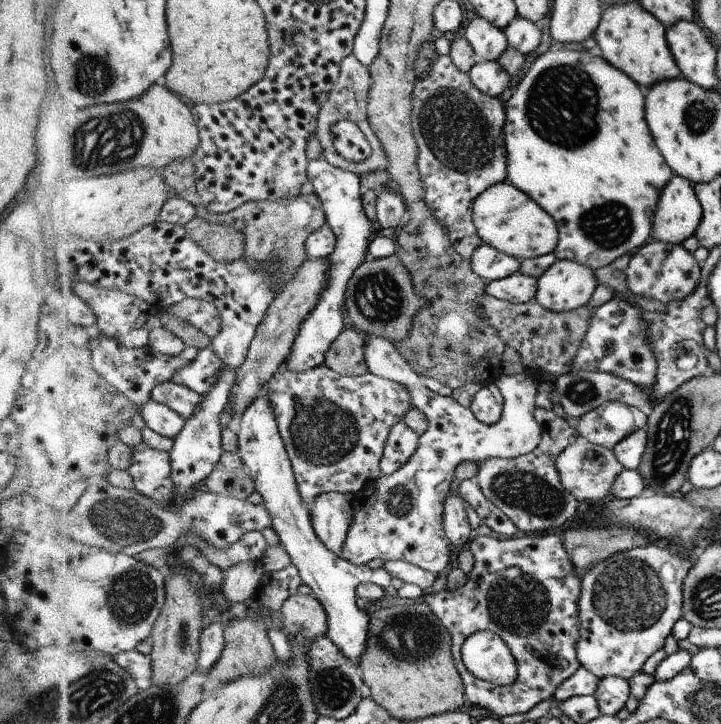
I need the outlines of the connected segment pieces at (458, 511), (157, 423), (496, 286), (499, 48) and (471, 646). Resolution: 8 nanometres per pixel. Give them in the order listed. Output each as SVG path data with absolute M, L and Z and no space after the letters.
M453 495L445 499L445 522L448 541L457 551L468 545L468 538L472 534L470 520L466 518L466 508L460 496Z
M152 400L141 408L141 416L147 427L162 436L176 439L187 426L187 419L170 406Z
M516 272L501 280L490 282L485 292L496 299L513 304L528 303L533 301L538 293L538 280Z
M482 18L466 23L461 32L480 60L498 61L498 58L508 50L506 31Z
M491 631L472 634L462 644L461 662L475 678L492 685L509 686L517 682L516 660L501 637Z

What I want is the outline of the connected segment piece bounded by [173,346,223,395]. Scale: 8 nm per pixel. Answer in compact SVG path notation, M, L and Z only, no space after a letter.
M208 346L201 350L191 364L181 367L173 380L181 382L200 395L206 395L216 385L222 370L223 361L212 346Z

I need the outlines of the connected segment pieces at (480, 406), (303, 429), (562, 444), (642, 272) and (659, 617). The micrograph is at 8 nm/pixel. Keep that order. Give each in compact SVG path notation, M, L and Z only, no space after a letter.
M484 385L474 396L469 410L484 425L492 425L499 422L503 410L503 397L498 385Z
M284 364L279 374L264 386L260 397L264 396L269 399L279 419L280 431L295 467L299 490L308 506L320 494L331 491L358 494L383 477L380 464L391 430L403 421L408 410L414 409L407 387L379 378L369 371L360 377L340 375L324 364L303 372L292 371Z
M536 408L535 419L542 428L542 441L535 450L511 460L496 458L480 463L479 472L474 478L484 497L504 512L524 535L550 528L566 528L572 524L579 506L579 500L565 489L556 466L557 459L577 440L579 432L572 421L567 421L552 410Z
M654 240L630 257L630 263L623 274L626 276L629 290L634 295L652 298L668 305L670 302L690 297L701 282L702 268L693 254L681 245Z
M649 544L614 554L585 572L581 578L582 596L579 598L581 638L578 660L581 667L599 680L605 677L629 680L640 673L646 660L664 646L664 638L683 617L683 586L697 556L698 552L692 557L682 557L677 551Z

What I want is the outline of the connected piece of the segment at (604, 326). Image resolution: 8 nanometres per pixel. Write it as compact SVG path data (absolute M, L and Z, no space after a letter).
M613 298L597 308L573 361L574 371L597 371L628 380L649 395L656 380L656 360L645 335L647 327L634 304Z

